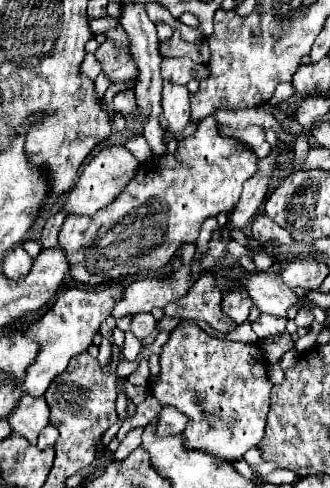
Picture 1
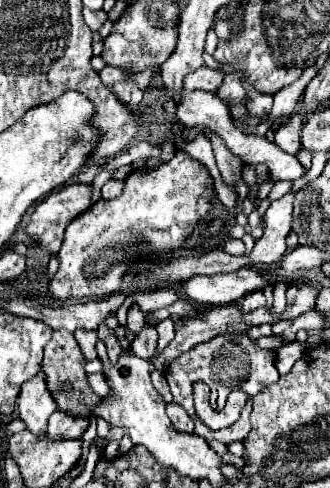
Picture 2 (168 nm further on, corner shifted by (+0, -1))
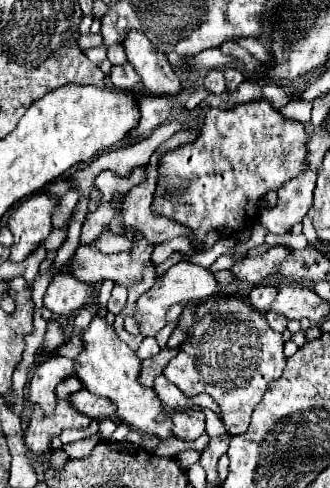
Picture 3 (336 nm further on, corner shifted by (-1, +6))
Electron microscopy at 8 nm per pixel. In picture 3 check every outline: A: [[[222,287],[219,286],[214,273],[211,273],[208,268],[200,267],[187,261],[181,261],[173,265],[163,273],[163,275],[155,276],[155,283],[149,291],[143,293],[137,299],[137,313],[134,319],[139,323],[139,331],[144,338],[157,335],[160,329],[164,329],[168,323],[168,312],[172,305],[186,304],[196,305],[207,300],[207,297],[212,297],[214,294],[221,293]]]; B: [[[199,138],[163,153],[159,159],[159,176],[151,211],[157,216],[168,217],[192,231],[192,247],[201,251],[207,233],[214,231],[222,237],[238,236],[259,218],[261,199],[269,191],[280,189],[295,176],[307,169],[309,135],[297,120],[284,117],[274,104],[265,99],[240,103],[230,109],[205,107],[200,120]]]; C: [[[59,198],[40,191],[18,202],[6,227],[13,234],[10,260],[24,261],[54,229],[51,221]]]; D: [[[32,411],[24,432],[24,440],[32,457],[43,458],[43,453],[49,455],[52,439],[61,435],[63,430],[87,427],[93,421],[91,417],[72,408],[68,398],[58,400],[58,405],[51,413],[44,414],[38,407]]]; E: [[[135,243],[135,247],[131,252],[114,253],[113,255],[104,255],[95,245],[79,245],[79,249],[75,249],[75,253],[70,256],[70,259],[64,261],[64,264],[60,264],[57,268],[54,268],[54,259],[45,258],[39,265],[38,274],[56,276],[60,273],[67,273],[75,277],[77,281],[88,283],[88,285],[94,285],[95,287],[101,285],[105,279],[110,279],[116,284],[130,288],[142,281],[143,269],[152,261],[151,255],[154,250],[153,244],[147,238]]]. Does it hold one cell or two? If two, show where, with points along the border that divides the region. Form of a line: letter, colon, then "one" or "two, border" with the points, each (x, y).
A: one
B: one
C: one
D: one
E: one

